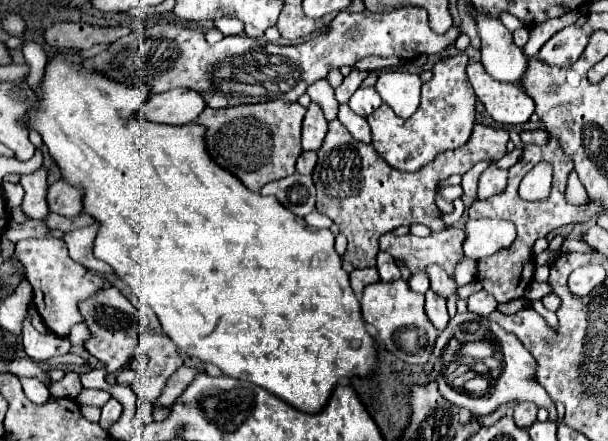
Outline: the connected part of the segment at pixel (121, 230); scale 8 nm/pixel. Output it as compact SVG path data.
M56 54L52 62L48 62L44 80L38 90L34 90L40 102L28 112L26 124L42 134L44 144L50 150L50 156L62 168L62 178L70 184L80 186L84 190L84 212L94 216L100 222L100 230L94 242L94 256L114 268L120 280L124 280L138 296L146 296L146 302L156 312L162 330L174 340L174 344L190 354L200 358L202 362L216 364L226 376L248 380L264 390L272 392L274 396L282 398L296 410L306 414L320 412L328 404L336 384L340 378L368 378L378 372L378 344L374 336L370 336L362 316L360 316L360 302L350 288L348 272L342 268L342 258L334 250L334 234L330 230L314 230L302 218L294 216L288 208L278 204L274 196L260 196L258 192L250 192L230 172L222 172L218 164L210 164L210 156L202 152L202 128L194 128L194 124L185 126L168 126L154 122L136 122L134 114L138 112L140 104L150 96L146 88L134 90L124 88L122 84L110 84L110 80L102 80L102 76L82 76L78 72L78 64L84 58L78 54Z

